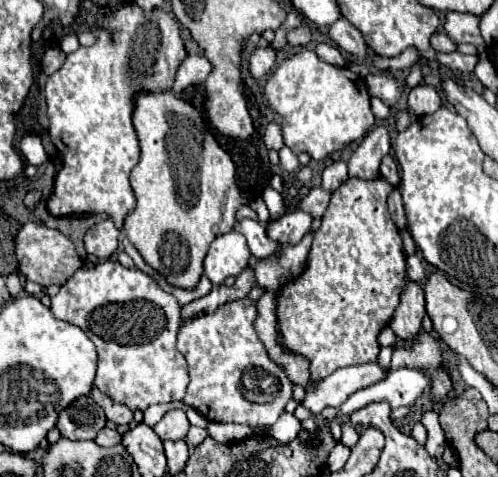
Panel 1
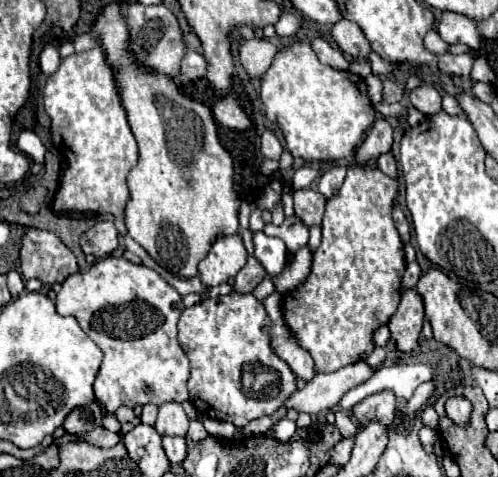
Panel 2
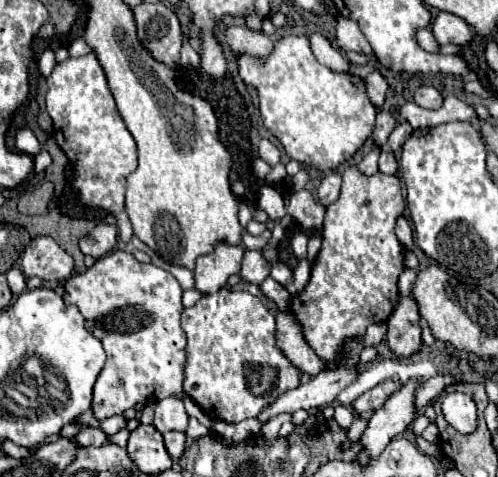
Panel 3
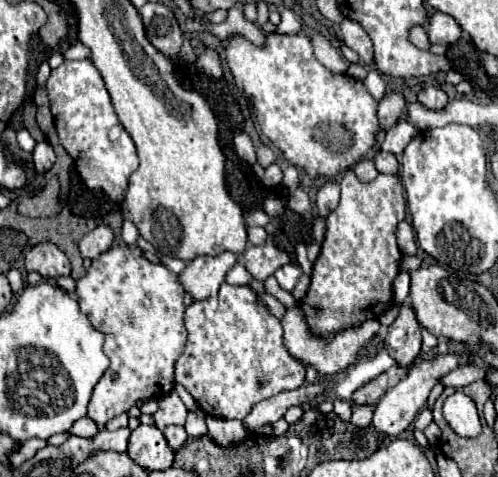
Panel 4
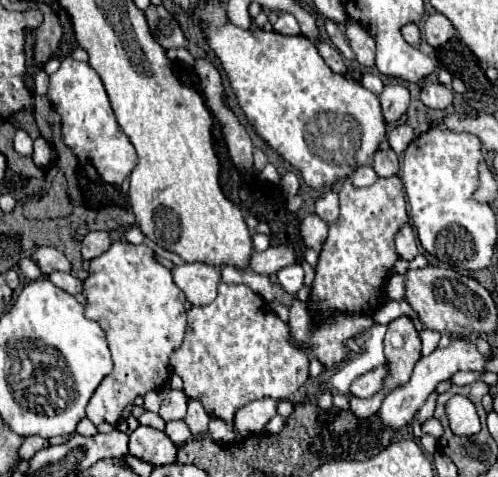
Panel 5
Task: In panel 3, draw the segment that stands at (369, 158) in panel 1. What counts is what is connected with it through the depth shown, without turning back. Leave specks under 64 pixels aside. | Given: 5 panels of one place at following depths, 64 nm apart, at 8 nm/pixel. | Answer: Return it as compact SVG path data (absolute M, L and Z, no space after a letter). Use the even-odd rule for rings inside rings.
M388 108L380 110L378 118L376 118L376 128L374 128L372 136L370 136L378 148L382 148L388 142L388 136L394 130L394 126L396 126L396 120L394 120L392 112Z

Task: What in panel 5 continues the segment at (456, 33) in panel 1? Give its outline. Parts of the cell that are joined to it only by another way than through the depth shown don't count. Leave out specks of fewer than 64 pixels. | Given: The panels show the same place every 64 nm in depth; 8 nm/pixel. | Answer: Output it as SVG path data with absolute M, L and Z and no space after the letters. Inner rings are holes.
M432 14L426 18L424 24L424 38L430 46L442 46L446 44L450 38L454 38L456 30L452 26L452 22L444 16L444 14Z

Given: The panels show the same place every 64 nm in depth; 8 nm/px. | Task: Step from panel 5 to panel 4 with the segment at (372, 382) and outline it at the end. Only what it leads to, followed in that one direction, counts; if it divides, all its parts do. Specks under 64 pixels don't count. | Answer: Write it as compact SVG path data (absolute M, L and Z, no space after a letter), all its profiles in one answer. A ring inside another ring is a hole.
M382 374L376 380L368 382L366 386L362 386L360 390L356 390L356 394L352 396L354 404L378 404L378 400L384 396L384 392L388 390L388 376Z

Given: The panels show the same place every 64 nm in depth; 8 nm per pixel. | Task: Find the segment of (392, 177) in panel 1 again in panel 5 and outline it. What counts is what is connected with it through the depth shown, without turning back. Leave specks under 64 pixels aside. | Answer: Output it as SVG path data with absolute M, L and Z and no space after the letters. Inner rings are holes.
M384 142L380 144L376 156L374 156L374 170L378 176L394 176L398 174L398 156L396 152Z

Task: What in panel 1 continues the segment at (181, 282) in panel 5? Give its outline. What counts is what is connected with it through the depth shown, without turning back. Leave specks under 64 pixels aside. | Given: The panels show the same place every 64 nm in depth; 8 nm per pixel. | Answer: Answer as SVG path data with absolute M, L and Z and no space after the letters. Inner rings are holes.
M226 232L216 236L210 244L208 256L204 260L204 274L214 286L224 284L228 276L238 276L250 262L250 252L244 236L240 232Z

